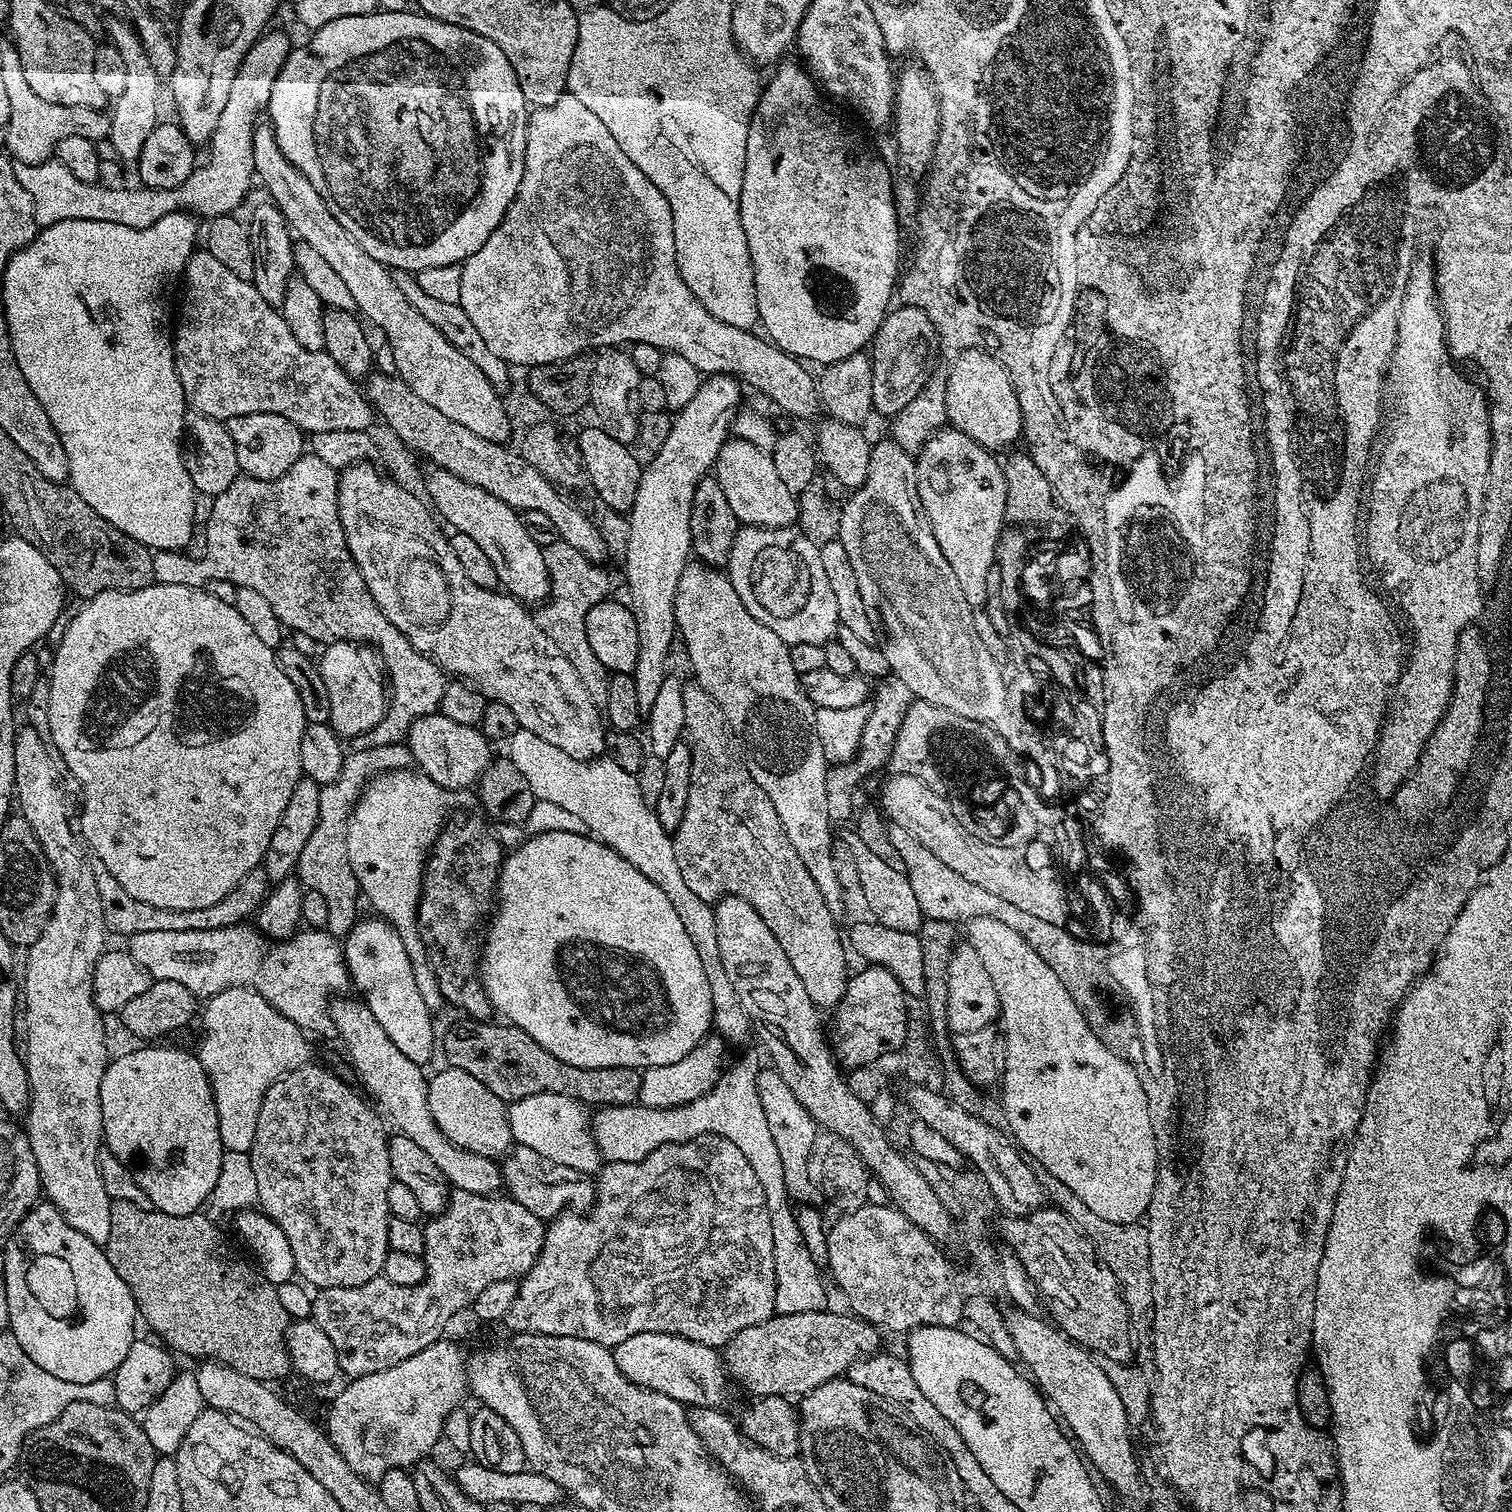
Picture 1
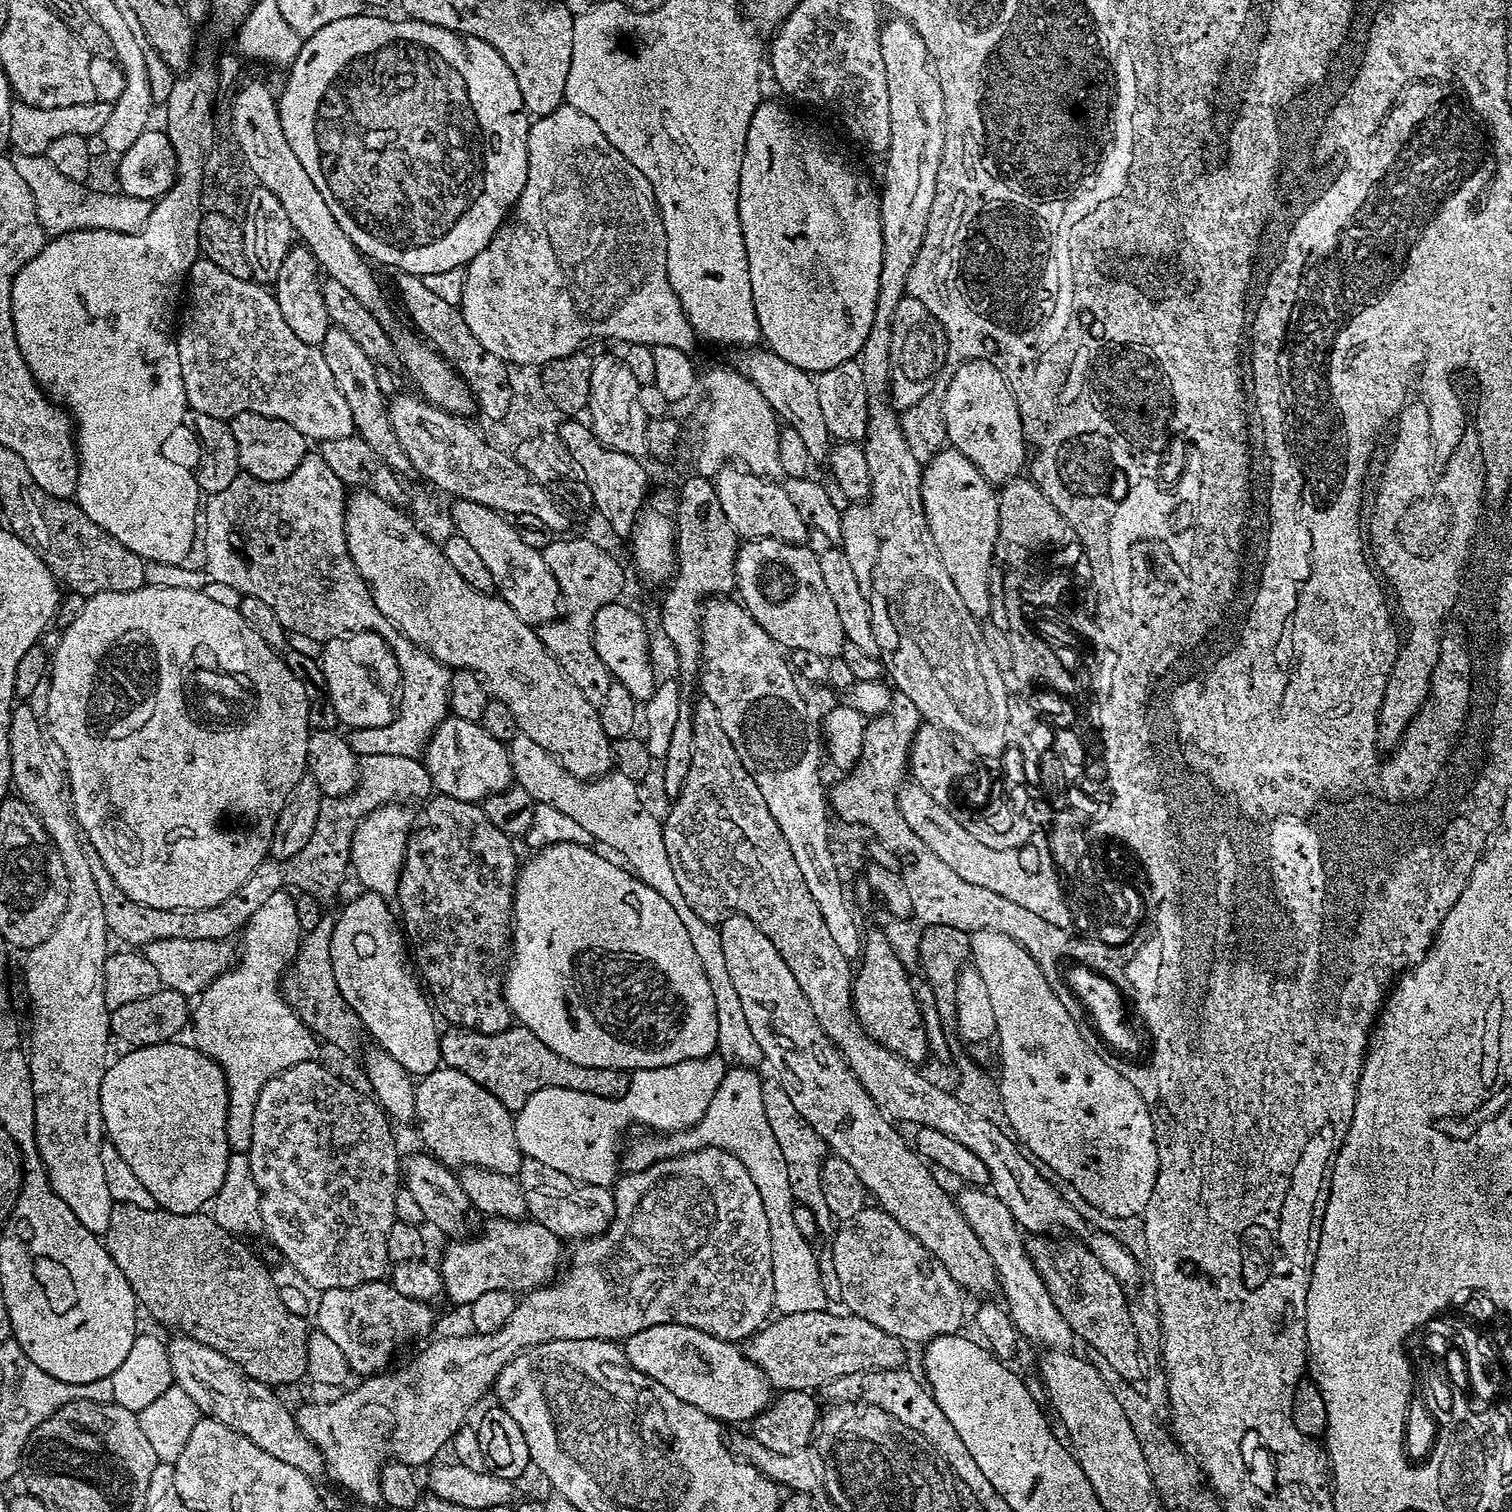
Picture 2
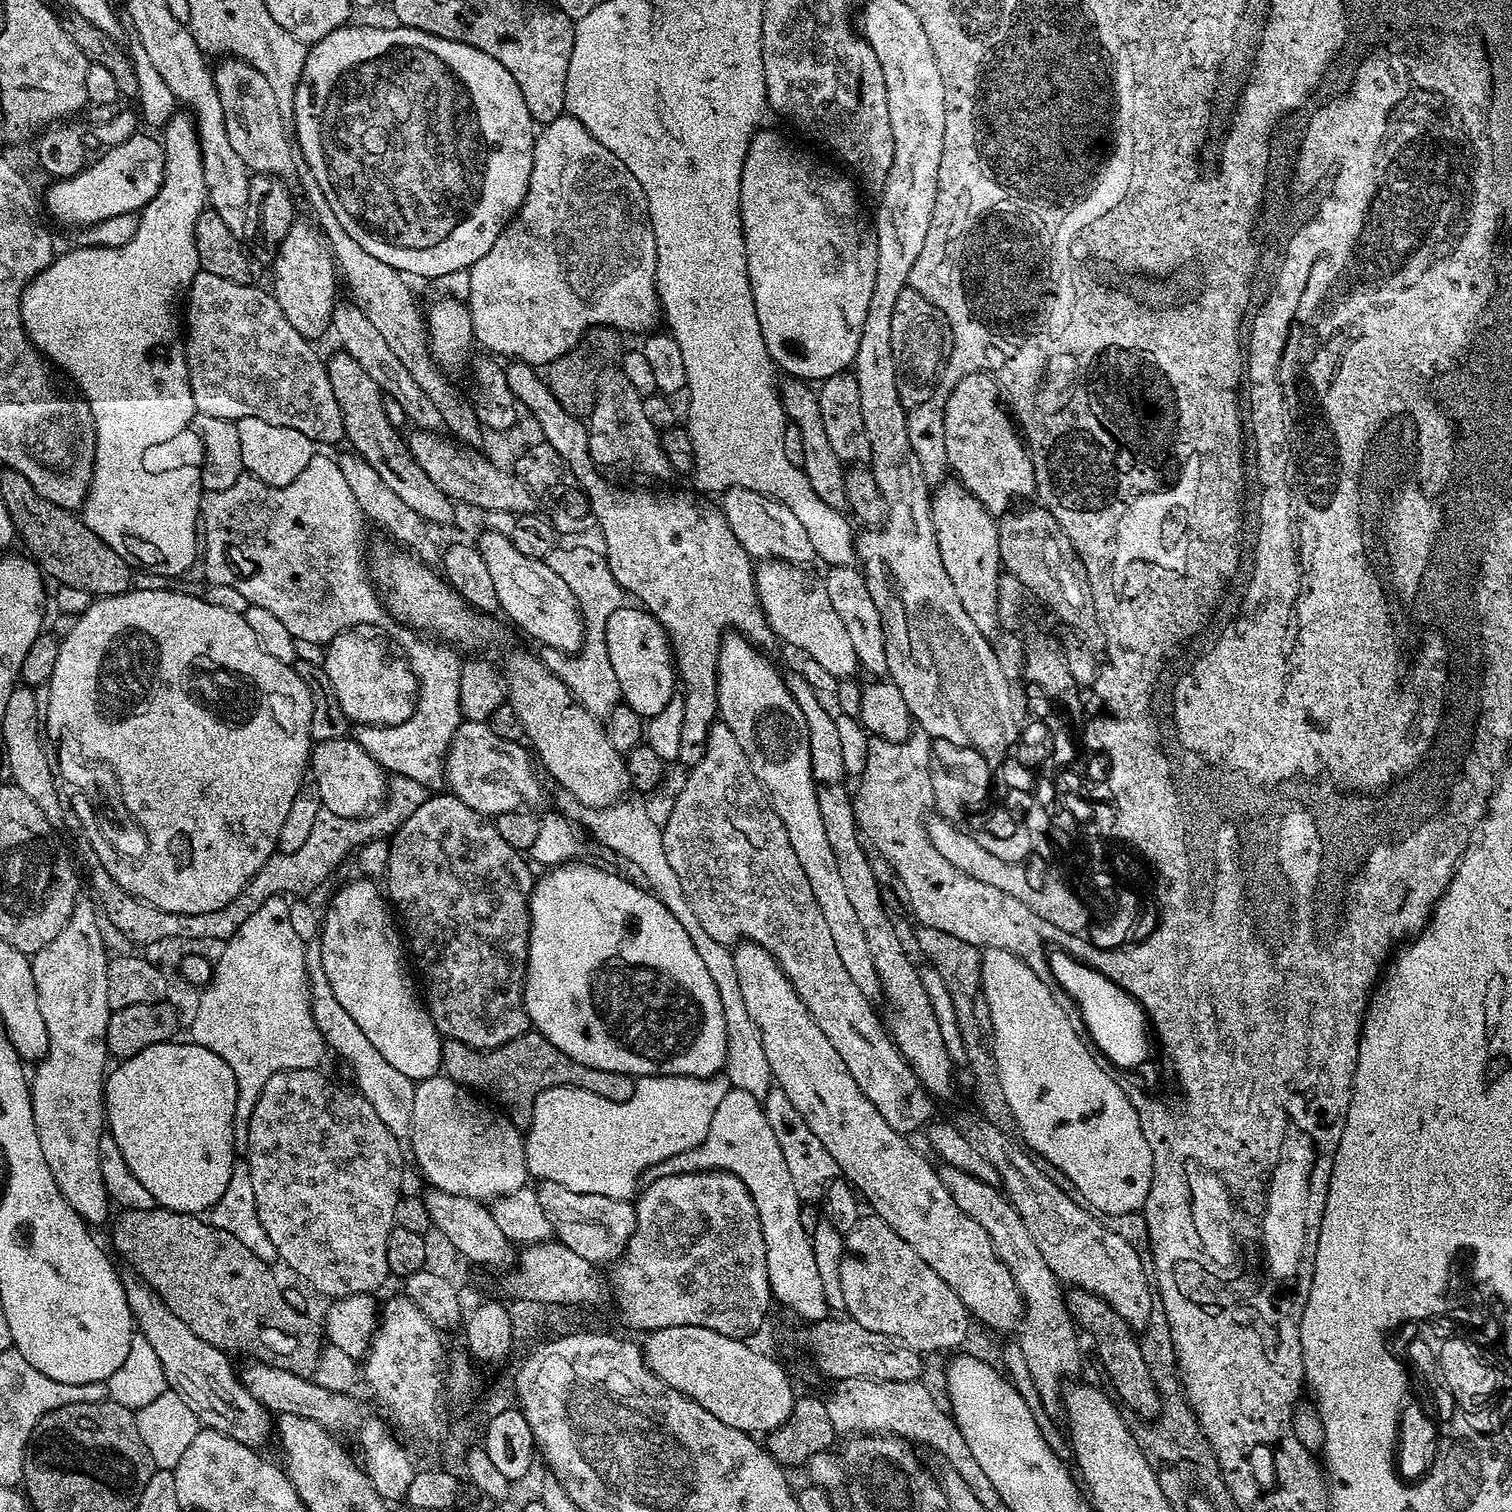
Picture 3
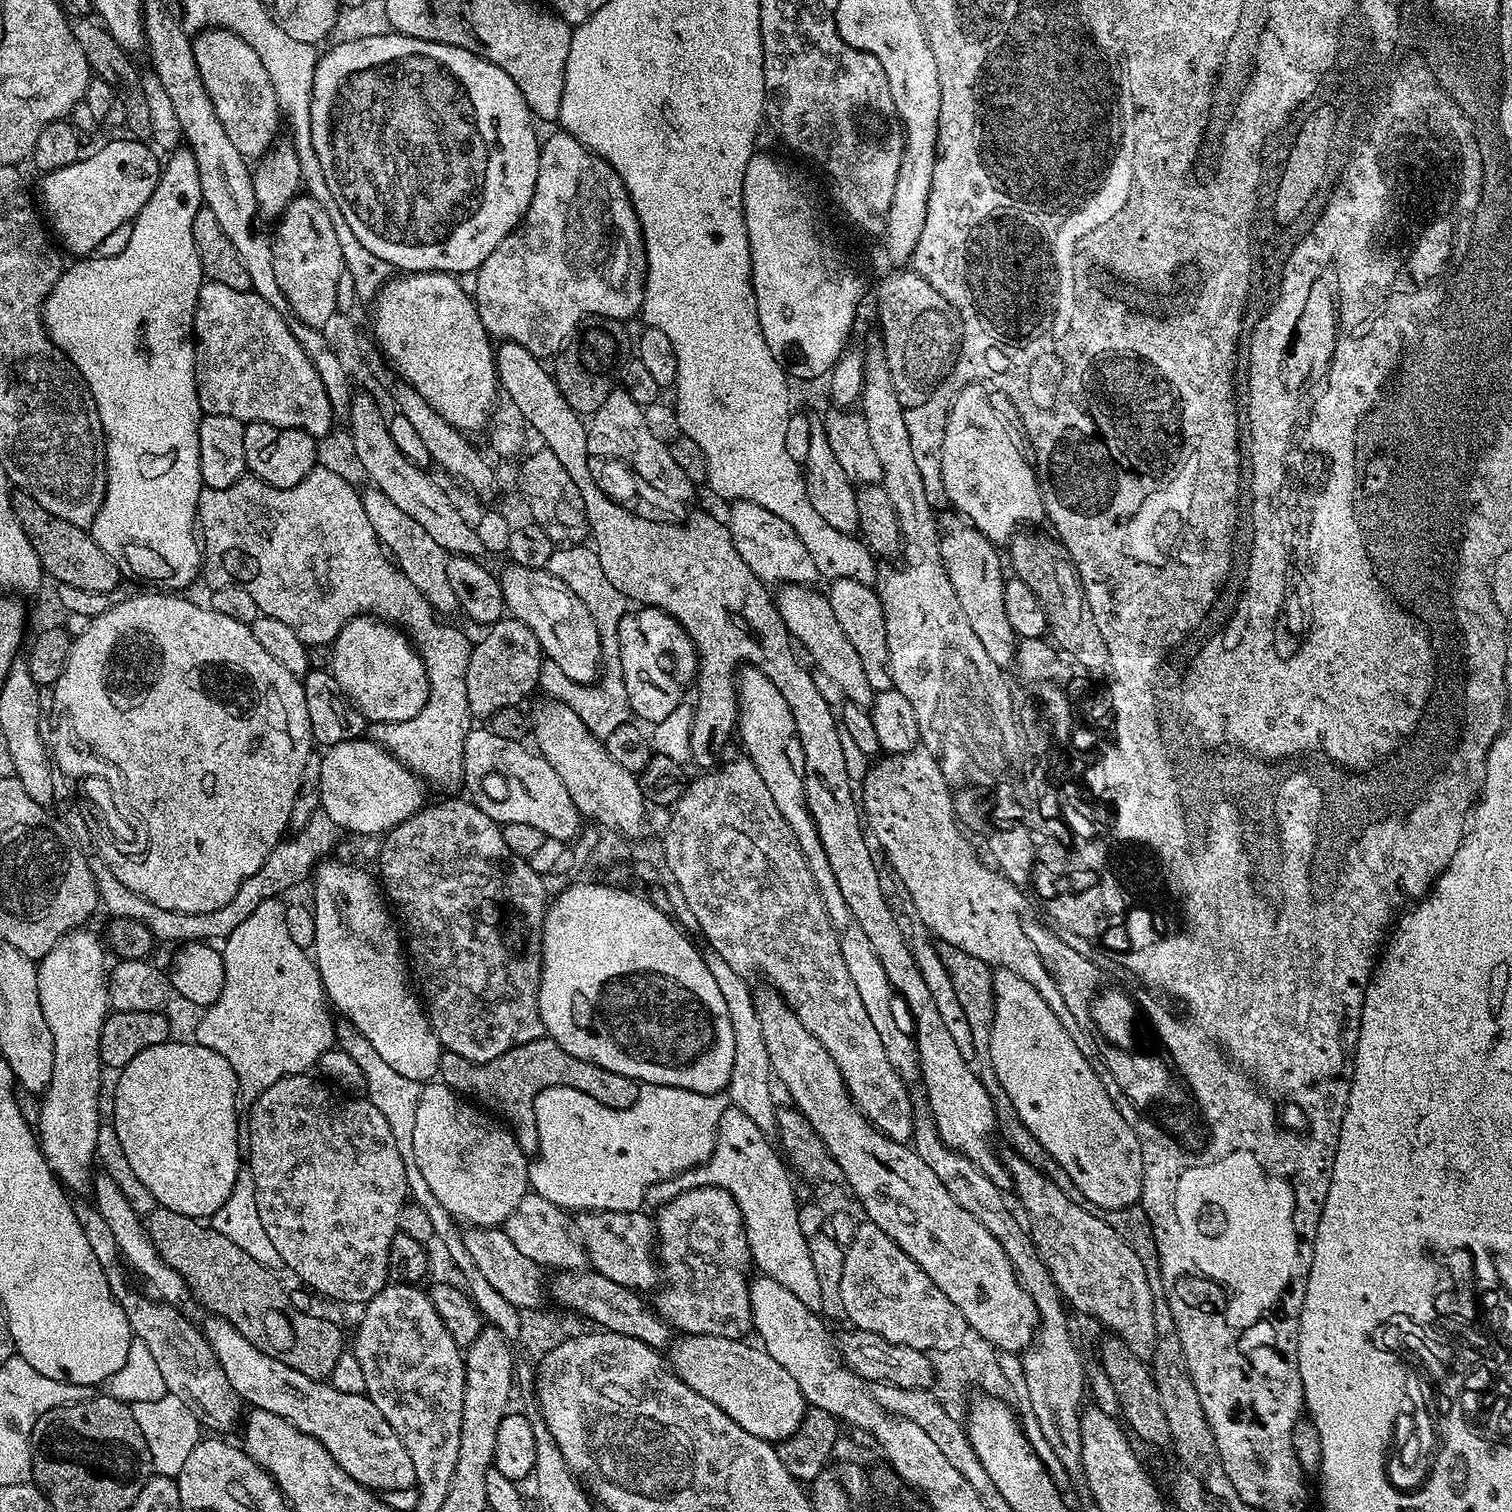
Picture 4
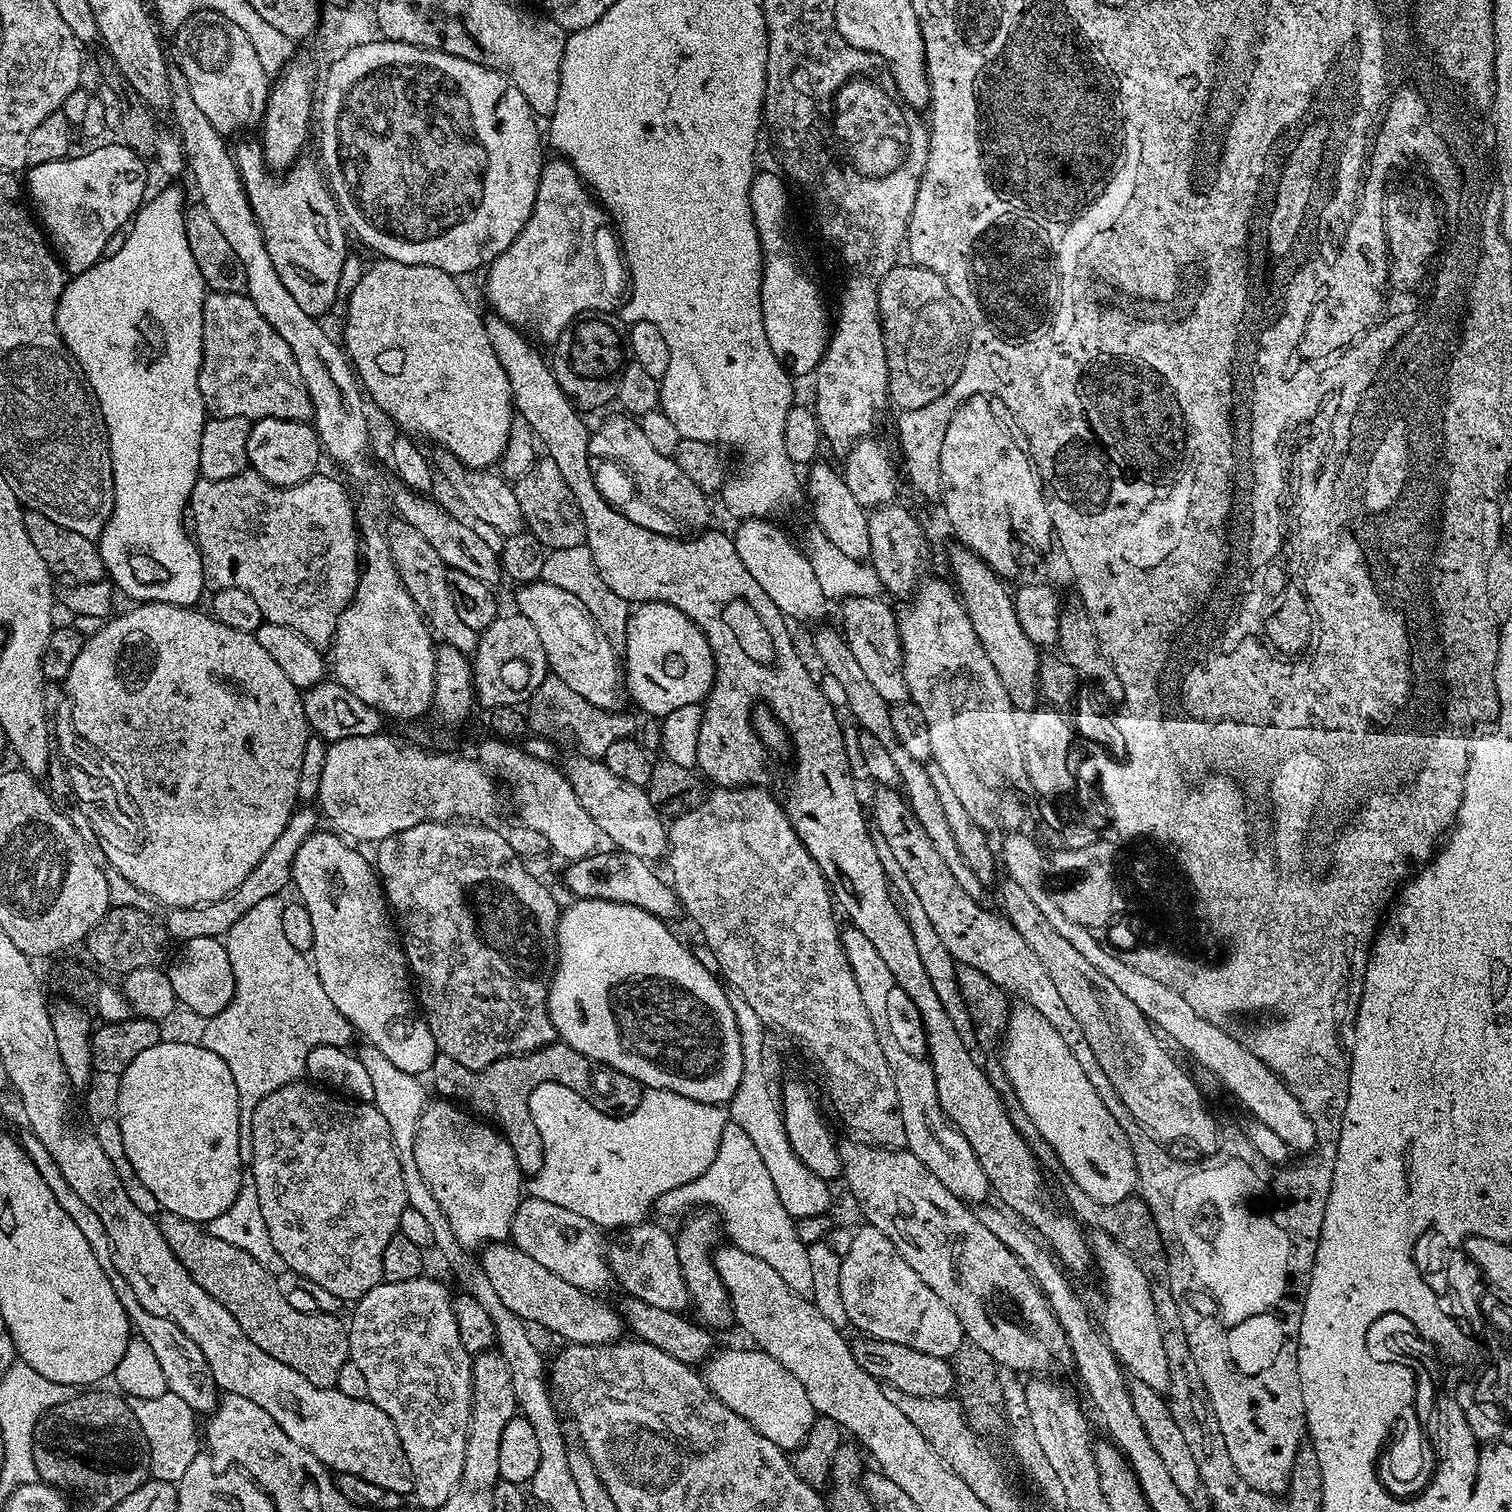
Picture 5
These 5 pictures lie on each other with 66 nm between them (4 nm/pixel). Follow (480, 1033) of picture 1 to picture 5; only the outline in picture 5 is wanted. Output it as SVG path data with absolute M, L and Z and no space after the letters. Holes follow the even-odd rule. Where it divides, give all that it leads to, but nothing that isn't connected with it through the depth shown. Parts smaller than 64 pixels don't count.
M553 1042L545 1048L524 1052L521 1056L498 1058L498 1062L490 1062L490 1066L482 1070L470 1070L462 1066L462 1062L454 1062L454 1058L438 1054L430 1069L431 1076L431 1087L434 1092L436 1087L437 1097L459 1102L465 1109L499 1129L510 1142L521 1173L528 1178L540 1173L544 1165L542 1134L538 1134L538 1126L534 1126L534 1118L530 1114L530 1094L534 1094L538 1086L546 1082L566 1086L582 1099L595 1104L599 1112L607 1116L629 1116L638 1102L642 1102L646 1091L644 1085L630 1078L630 1074L622 1074L610 1066L586 1058L586 1054L578 1054L578 1050L563 1042Z

